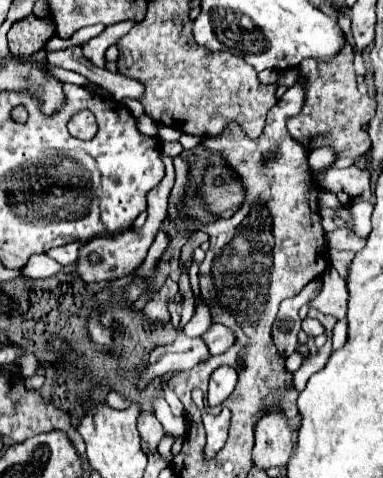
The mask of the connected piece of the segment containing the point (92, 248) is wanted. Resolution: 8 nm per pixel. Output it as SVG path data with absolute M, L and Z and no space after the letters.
M162 153L162 163L166 167L166 177L162 179L162 183L158 187L154 187L150 193L148 193L147 201L147 214L148 219L144 223L144 227L140 229L130 229L126 231L126 235L116 235L116 237L98 237L98 239L92 239L88 241L86 245L80 247L78 251L78 261L76 261L76 275L80 279L84 279L86 283L88 281L100 281L100 279L122 279L122 277L128 277L132 275L138 265L146 259L146 253L148 253L148 247L150 243L154 241L162 221L166 219L166 203L168 203L168 195L170 195L170 189L174 185L174 167L172 167L172 159L168 155Z

